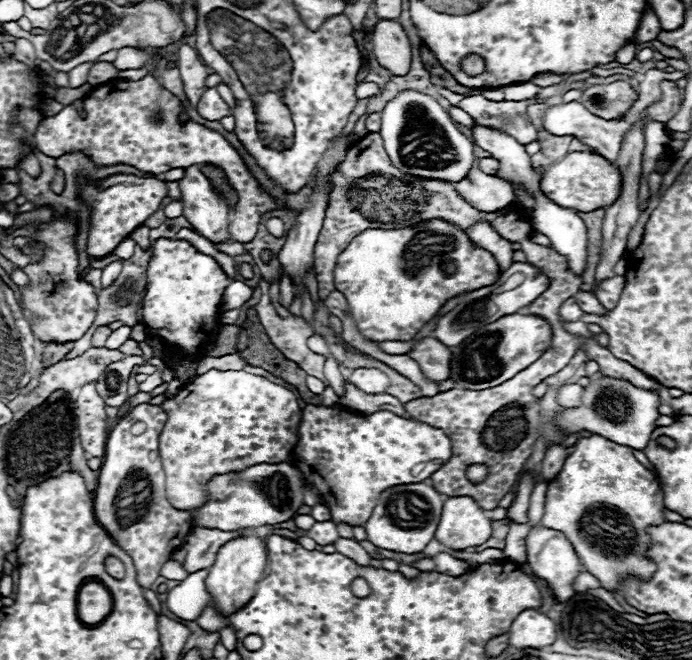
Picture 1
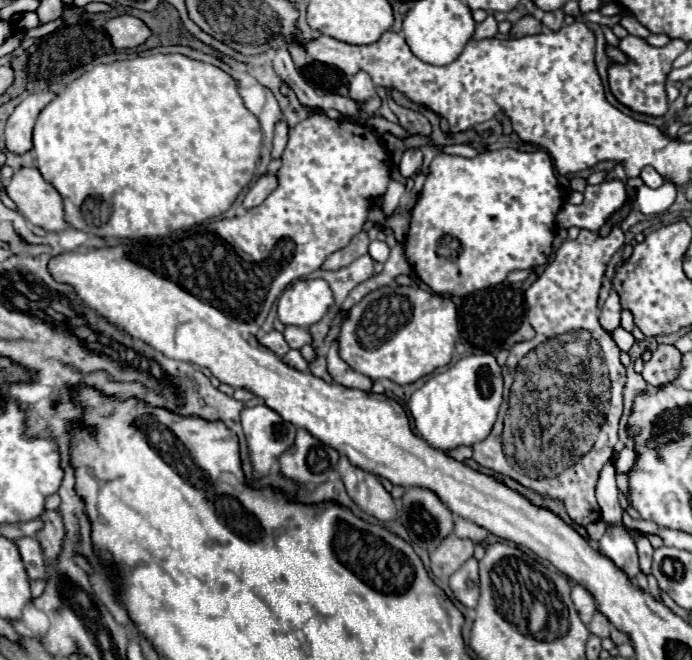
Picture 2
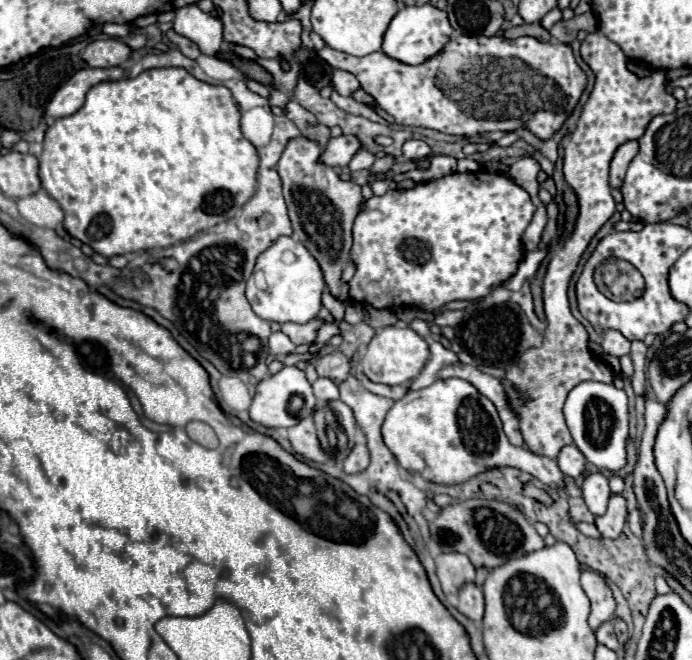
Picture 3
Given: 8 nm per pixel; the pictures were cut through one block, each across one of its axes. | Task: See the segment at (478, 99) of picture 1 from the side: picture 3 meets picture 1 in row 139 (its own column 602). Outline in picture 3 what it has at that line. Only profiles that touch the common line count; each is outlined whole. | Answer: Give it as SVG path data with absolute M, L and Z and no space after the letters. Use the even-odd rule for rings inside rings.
M612 494L610 502L608 502L608 508L606 508L606 514L596 516L594 524L600 530L602 538L616 538L616 536L620 536L620 532L626 524L626 516L628 516L628 512L626 512L624 496L622 494Z

